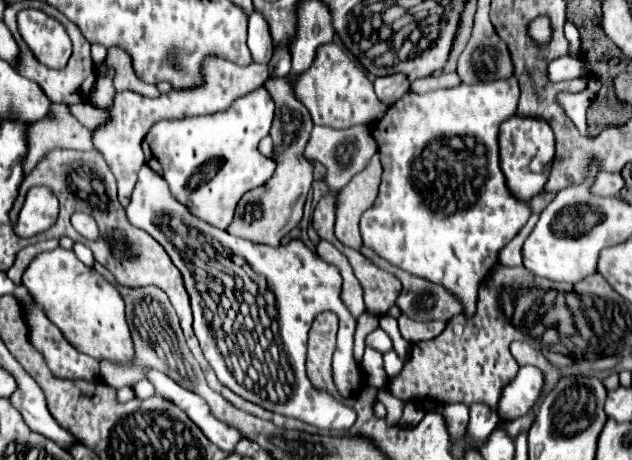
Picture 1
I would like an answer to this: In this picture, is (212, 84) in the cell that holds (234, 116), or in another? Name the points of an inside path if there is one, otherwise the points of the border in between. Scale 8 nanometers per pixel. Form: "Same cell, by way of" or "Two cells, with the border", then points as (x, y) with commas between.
Two cells, with the border (149, 132), (156, 122), (163, 119), (180, 119), (227, 110), (236, 98), (254, 91), (256, 88), (263, 87)

